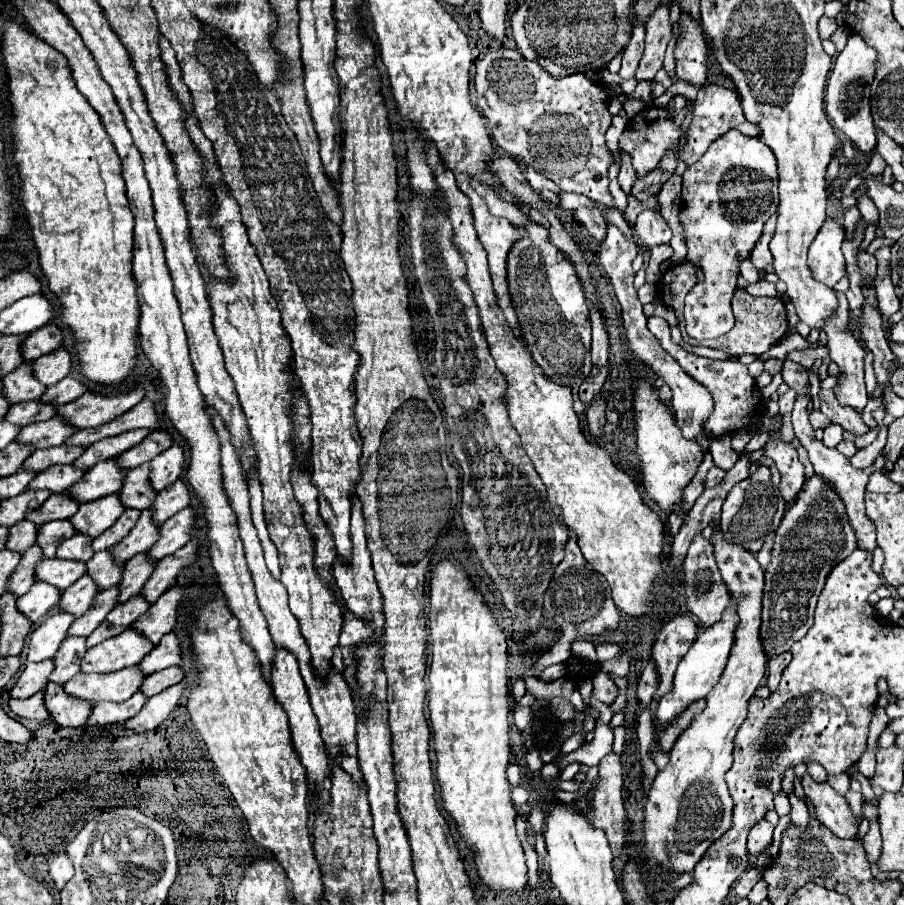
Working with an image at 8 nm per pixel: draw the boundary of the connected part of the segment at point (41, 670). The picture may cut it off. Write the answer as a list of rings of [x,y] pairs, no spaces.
[[[51,658],[43,660],[43,662],[35,662],[35,664],[27,662],[23,666],[23,670],[19,672],[17,682],[11,688],[11,696],[13,698],[29,698],[35,692],[43,690],[43,684],[49,684],[49,676],[55,670],[53,666],[55,664]]]

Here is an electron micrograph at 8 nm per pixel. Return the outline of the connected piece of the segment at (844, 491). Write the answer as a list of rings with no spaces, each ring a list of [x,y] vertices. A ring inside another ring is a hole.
[[[799,394],[797,400],[795,400],[793,414],[791,414],[791,422],[793,422],[795,436],[797,436],[797,440],[801,442],[801,446],[809,452],[809,460],[811,460],[811,464],[815,466],[815,474],[817,474],[819,478],[827,480],[827,484],[831,484],[831,488],[835,488],[837,496],[843,500],[843,504],[845,504],[845,508],[847,508],[847,516],[849,516],[849,520],[851,520],[851,528],[853,528],[853,532],[855,532],[855,536],[857,536],[859,548],[861,548],[861,550],[867,550],[867,552],[873,552],[873,550],[877,548],[877,544],[875,544],[877,534],[875,534],[875,526],[871,524],[871,520],[869,520],[867,514],[865,514],[863,496],[865,496],[865,484],[869,482],[869,476],[871,476],[875,470],[881,470],[881,466],[887,464],[887,462],[883,460],[883,454],[881,454],[881,456],[873,462],[873,466],[863,468],[863,470],[857,470],[857,468],[851,466],[849,458],[845,458],[839,450],[831,450],[831,448],[827,448],[823,442],[815,440],[815,432],[813,432],[813,426],[809,424],[809,412],[807,412],[807,404],[809,404],[809,402],[811,402],[811,400],[809,400],[807,394]]]

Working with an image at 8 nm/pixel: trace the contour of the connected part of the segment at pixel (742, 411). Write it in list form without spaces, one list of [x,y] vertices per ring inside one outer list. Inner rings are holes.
[[[651,316],[649,318],[649,330],[659,338],[661,346],[681,364],[681,368],[691,376],[695,378],[699,384],[707,386],[707,390],[713,394],[713,400],[715,400],[715,410],[713,414],[709,416],[707,424],[705,424],[705,430],[711,432],[711,436],[721,436],[721,434],[729,434],[729,432],[737,432],[739,428],[745,428],[749,424],[757,424],[761,422],[761,416],[765,412],[765,404],[761,402],[761,394],[759,394],[759,386],[755,384],[755,380],[749,376],[747,372],[747,366],[739,364],[739,362],[721,362],[721,360],[711,360],[711,358],[703,358],[703,356],[697,356],[697,354],[691,354],[687,350],[683,350],[679,344],[673,342],[671,338],[671,330],[669,330],[669,324],[663,320],[663,318],[657,318],[657,316]]]

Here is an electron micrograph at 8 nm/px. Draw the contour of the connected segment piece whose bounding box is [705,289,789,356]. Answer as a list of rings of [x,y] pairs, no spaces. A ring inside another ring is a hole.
[[[736,289],[731,300],[731,307],[735,315],[735,326],[723,338],[711,340],[705,346],[725,350],[731,356],[739,356],[739,354],[757,354],[759,356],[759,354],[767,352],[775,342],[779,342],[789,328],[787,310],[785,310],[785,302],[781,300],[781,296],[755,297],[743,289]]]

